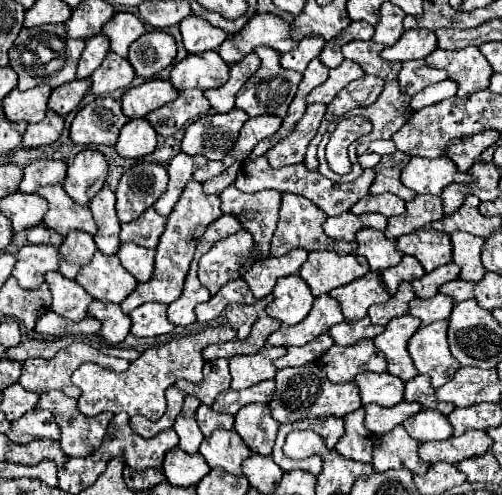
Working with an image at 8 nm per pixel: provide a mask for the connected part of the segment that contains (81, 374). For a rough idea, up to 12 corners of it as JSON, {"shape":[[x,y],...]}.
{"shape":[[231,326],[147,348],[121,374],[85,362],[73,372],[79,410],[165,412],[177,380],[201,382],[201,350]]}

